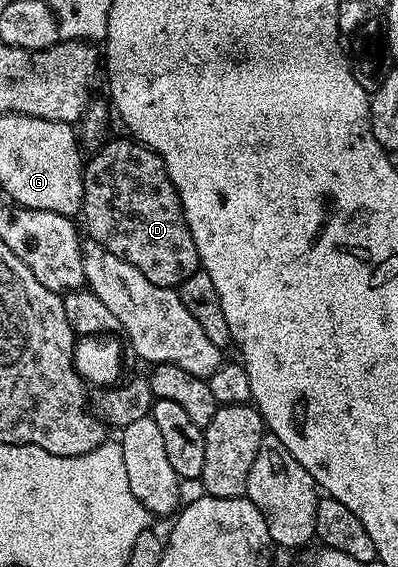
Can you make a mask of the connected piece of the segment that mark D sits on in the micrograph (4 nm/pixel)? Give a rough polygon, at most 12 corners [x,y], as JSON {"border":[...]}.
{"border":[[109,138],[84,164],[83,230],[146,281],[201,270],[164,160]]}

